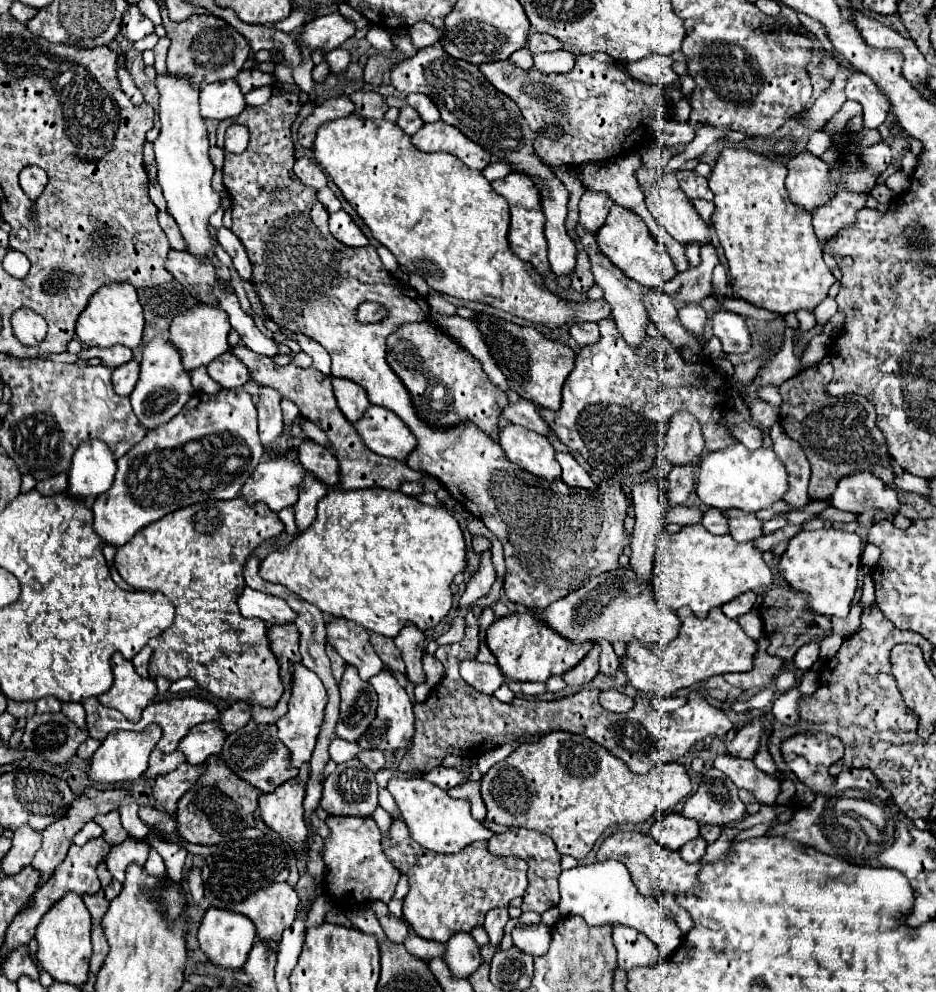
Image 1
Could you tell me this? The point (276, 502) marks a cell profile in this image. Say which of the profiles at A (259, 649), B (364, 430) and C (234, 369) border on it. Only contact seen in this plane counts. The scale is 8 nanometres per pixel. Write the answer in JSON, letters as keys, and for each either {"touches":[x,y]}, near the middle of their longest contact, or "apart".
{"A":{"touches":[257,503]},"B":"apart","C":"apart"}

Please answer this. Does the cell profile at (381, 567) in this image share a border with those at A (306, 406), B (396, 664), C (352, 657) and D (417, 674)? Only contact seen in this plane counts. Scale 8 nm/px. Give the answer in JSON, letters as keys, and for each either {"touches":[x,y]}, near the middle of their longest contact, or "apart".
{"A":{"touches":[366,487]},"B":{"touches":[382,635]},"C":{"touches":[350,620]},"D":{"touches":[411,624]}}

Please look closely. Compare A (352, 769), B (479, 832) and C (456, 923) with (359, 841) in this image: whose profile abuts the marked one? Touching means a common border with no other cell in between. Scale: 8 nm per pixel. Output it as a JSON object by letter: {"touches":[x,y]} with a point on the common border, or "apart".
{"A":{"touches":[350,815]},"B":"apart","C":{"touches":[389,857]}}

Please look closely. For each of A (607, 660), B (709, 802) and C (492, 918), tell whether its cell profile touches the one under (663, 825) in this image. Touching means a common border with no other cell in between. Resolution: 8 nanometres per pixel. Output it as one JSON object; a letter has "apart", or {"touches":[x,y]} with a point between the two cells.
{"A":"apart","B":{"touches":[690,817]},"C":"apart"}

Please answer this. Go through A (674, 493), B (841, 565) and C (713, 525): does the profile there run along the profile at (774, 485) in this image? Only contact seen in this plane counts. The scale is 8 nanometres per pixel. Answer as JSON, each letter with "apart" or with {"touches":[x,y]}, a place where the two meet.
{"A":{"touches":[697,475]},"B":"apart","C":{"touches":[713,508]}}

